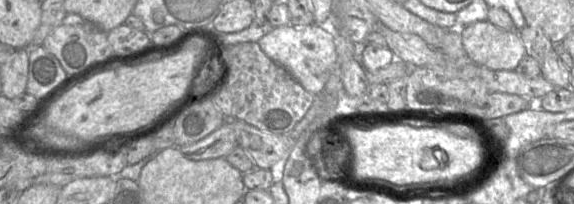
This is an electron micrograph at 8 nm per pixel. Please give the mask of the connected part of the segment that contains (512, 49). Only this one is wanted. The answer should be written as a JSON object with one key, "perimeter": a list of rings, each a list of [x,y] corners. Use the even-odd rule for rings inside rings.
{"perimeter":[[[489,21],[460,29],[464,50],[477,65],[492,70],[515,71],[527,55],[519,32],[503,30]]]}

